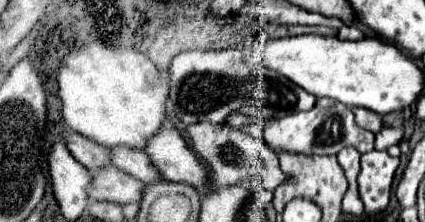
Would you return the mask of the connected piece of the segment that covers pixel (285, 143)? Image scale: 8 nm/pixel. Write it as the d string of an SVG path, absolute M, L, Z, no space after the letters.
M319 99L317 105L309 113L299 113L299 115L287 115L285 119L277 119L269 125L267 129L267 139L275 139L281 145L273 145L271 149L277 153L277 149L283 149L285 153L295 153L295 155L323 155L323 143L325 143L325 153L335 155L343 147L353 145L359 149L359 153L367 153L373 149L373 139L375 135L371 131L365 131L355 125L353 113L349 107L339 105L335 99Z

